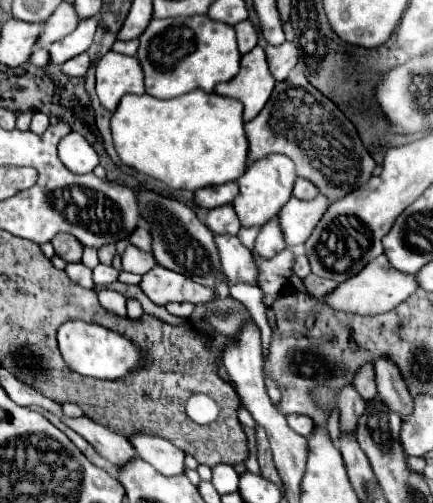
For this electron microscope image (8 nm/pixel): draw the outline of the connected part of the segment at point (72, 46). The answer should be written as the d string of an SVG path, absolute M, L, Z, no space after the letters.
M97 17L83 19L83 21L79 21L77 29L71 35L63 37L61 41L51 43L51 47L49 47L51 65L61 65L61 63L85 53L89 49L89 45L93 43L95 27L97 27Z

